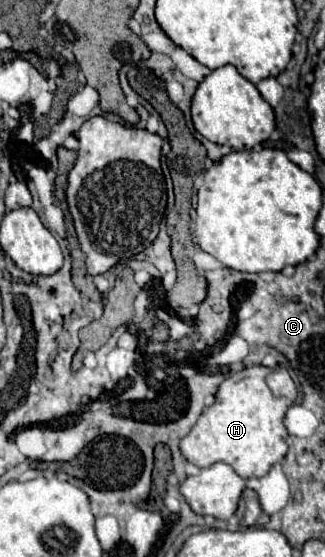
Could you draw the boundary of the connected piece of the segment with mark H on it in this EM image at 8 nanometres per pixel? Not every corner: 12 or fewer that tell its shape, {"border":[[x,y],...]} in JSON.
{"border":[[284,366],[220,384],[180,452],[260,478],[288,452]]}

